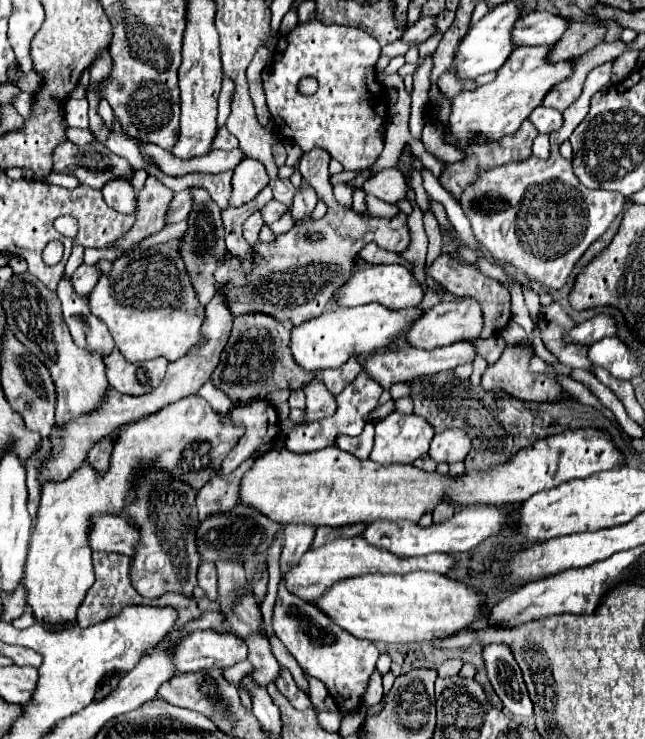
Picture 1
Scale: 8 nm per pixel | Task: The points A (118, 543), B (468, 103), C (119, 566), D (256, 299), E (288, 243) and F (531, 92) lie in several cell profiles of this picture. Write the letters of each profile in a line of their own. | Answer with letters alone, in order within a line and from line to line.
A
B F
C
D E

